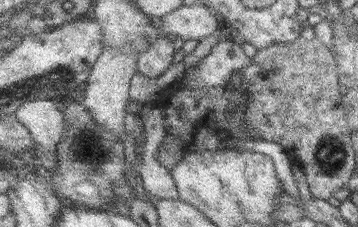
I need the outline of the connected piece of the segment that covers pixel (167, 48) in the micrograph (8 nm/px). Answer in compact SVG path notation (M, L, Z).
M162 32L162 37L139 57L140 72L154 79L162 76L174 64L176 51L177 48L174 39Z

